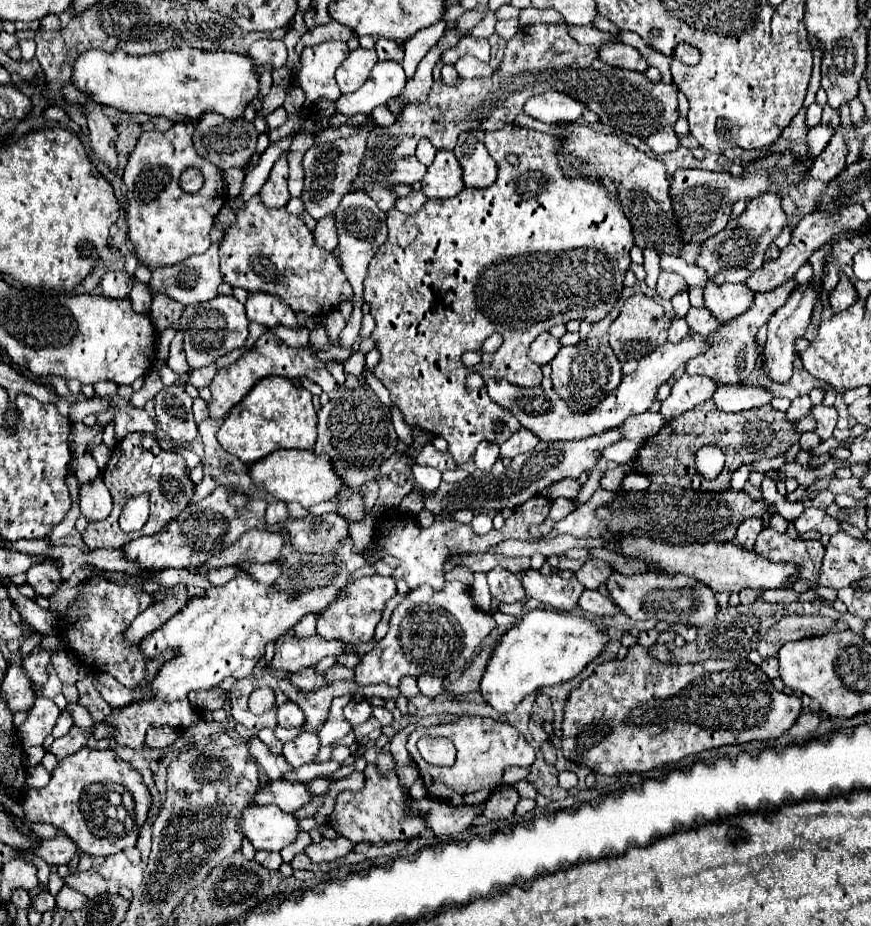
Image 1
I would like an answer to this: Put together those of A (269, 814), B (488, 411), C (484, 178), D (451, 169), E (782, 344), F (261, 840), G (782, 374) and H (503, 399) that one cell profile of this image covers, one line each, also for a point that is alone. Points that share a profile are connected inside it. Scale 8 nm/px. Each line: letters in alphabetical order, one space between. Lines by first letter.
A F
B
C
D
E G
H

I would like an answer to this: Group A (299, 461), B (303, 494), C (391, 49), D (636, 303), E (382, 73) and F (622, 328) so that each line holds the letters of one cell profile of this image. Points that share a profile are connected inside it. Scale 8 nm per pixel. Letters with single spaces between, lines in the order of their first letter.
A B
C
D F
E

